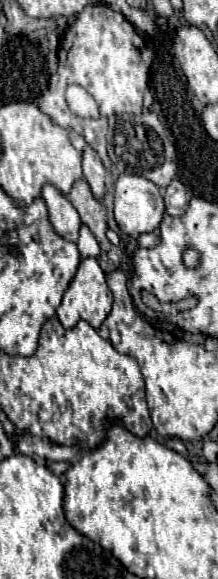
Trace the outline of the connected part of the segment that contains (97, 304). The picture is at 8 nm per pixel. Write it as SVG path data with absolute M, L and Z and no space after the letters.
M82 259L74 279L70 281L62 305L58 307L58 319L66 329L72 329L78 319L88 321L94 329L102 325L112 309L110 289L96 259Z

